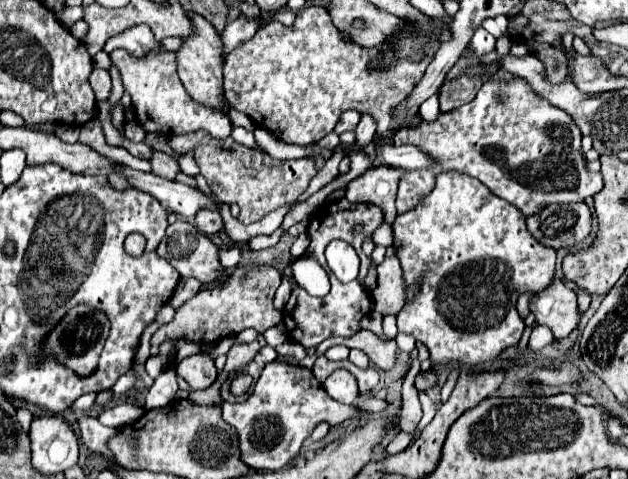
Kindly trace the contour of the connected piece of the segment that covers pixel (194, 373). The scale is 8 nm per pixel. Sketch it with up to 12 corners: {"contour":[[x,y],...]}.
{"contour":[[205,354],[175,366],[193,390],[205,390],[217,380],[217,368]]}

